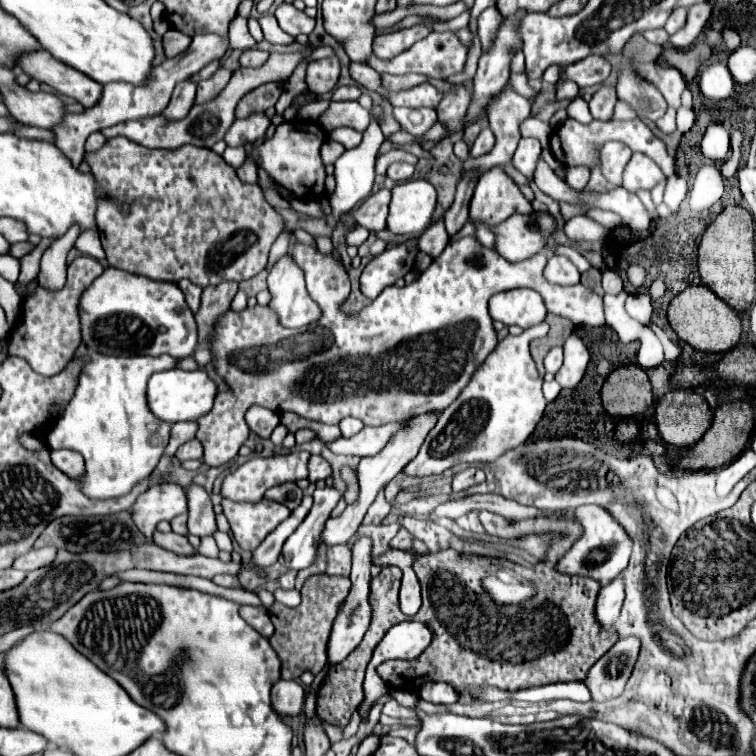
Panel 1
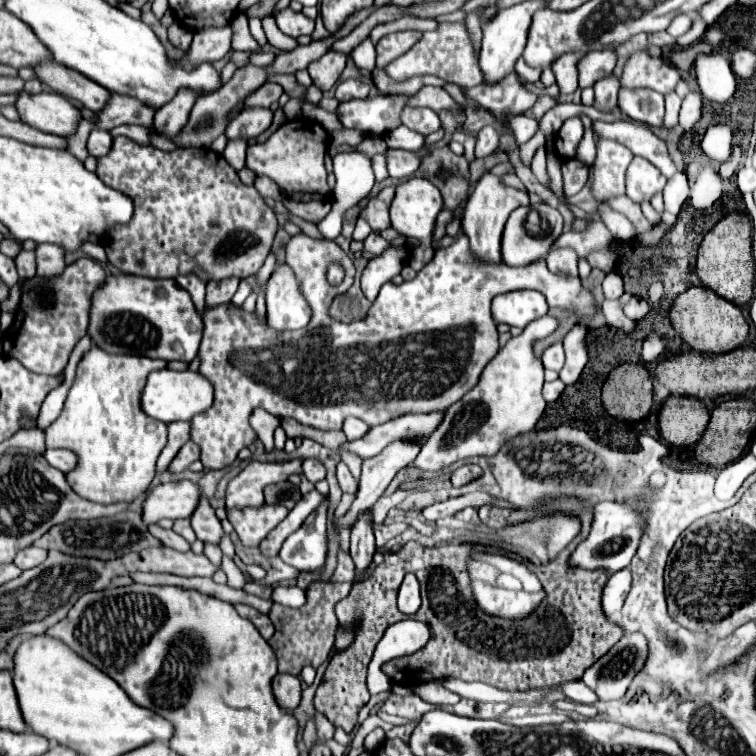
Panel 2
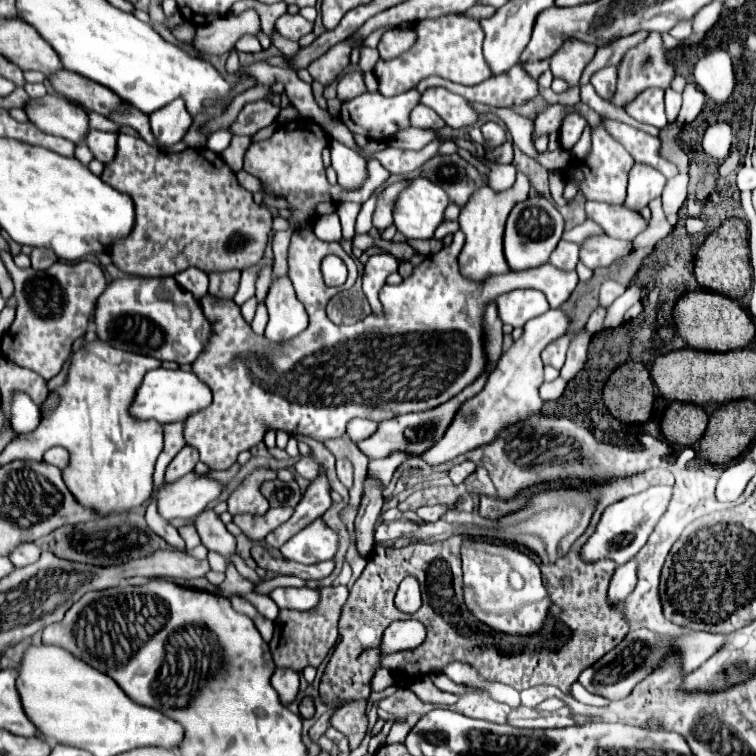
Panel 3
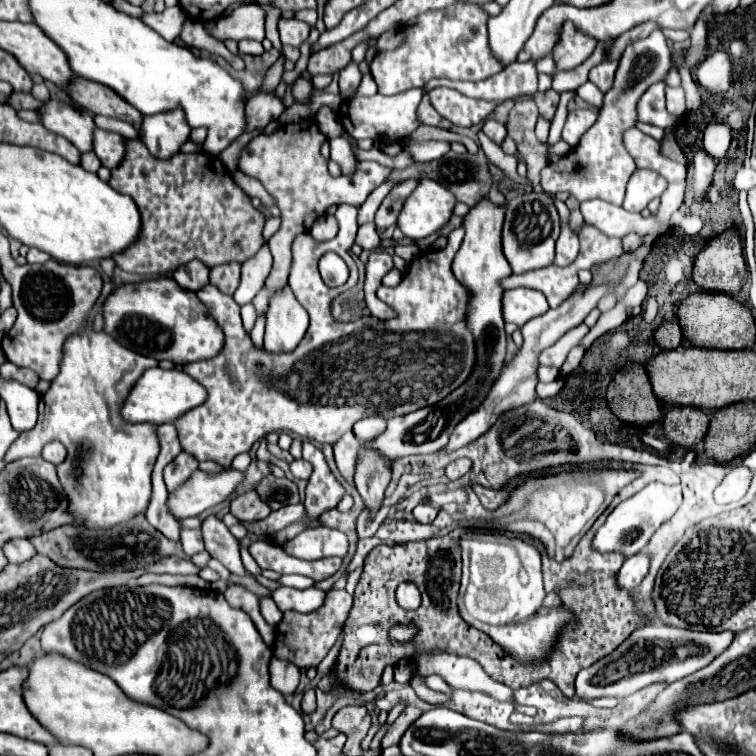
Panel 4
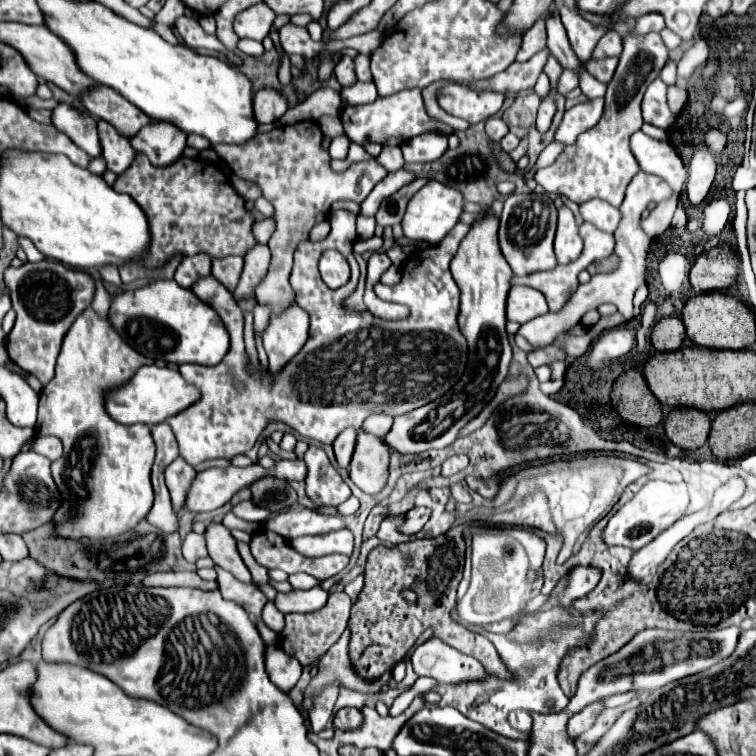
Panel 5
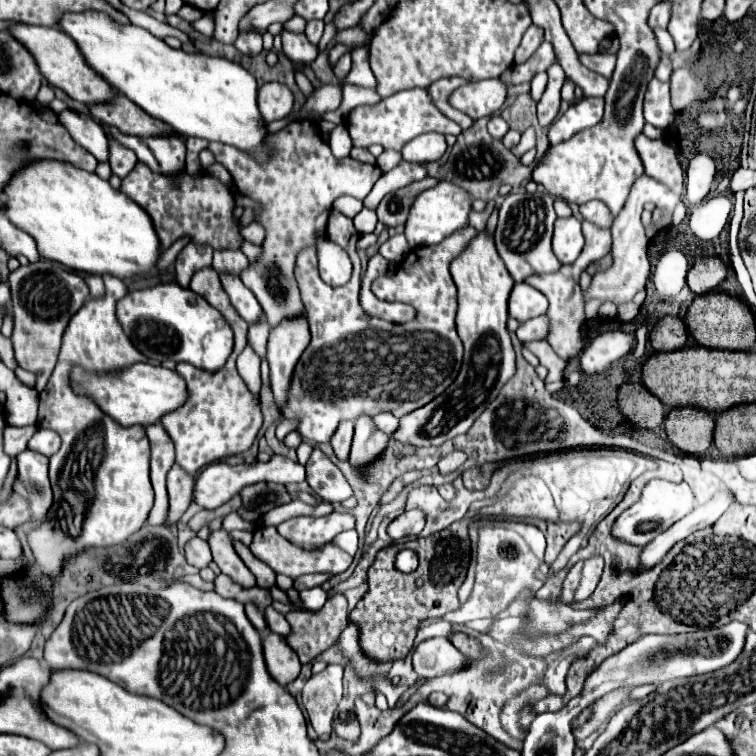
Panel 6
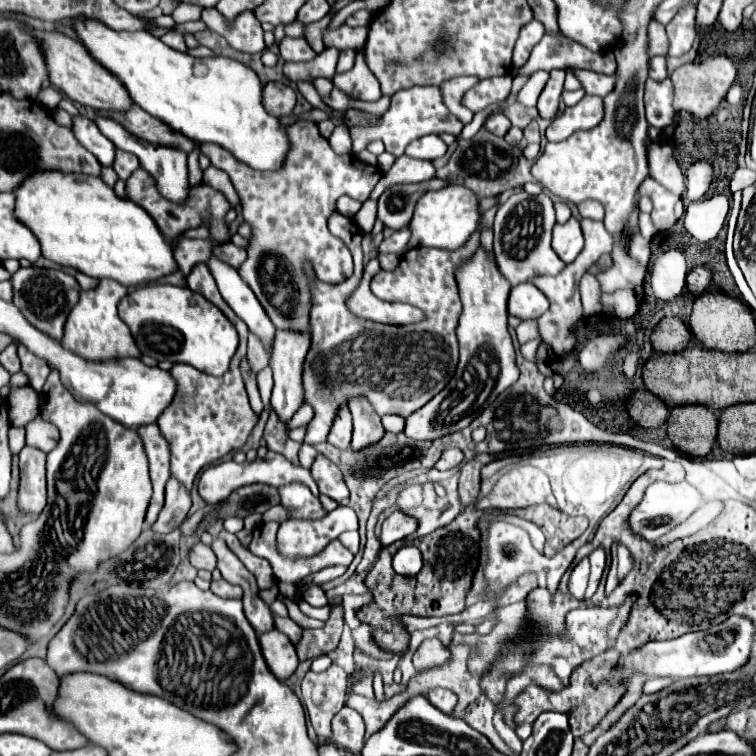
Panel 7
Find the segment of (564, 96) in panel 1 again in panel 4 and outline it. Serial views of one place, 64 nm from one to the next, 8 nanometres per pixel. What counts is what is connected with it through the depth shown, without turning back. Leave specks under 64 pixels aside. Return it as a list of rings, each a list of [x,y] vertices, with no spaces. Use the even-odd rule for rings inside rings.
[[[564,24],[562,32],[564,34],[552,52],[558,72],[574,70],[576,66],[580,66],[594,52],[594,48],[598,44],[590,36],[576,32],[576,28],[572,28],[572,24]]]

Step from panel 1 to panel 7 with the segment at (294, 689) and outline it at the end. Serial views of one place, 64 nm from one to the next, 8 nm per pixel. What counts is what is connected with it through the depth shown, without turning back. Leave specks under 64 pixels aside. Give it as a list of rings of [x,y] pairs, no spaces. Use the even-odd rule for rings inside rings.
[[[272,629],[266,634],[260,634],[260,646],[262,646],[262,654],[266,658],[270,672],[280,682],[288,680],[296,672],[298,656],[296,656],[294,644],[288,640],[288,636]]]

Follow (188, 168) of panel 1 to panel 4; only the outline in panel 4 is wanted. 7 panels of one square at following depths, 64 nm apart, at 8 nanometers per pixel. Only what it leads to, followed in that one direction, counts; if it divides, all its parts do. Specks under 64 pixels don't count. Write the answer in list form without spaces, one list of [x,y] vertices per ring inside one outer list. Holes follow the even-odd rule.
[[[124,138],[124,148],[126,154],[122,162],[114,170],[110,170],[108,184],[118,192],[128,194],[136,202],[142,216],[142,230],[134,244],[130,244],[126,250],[114,256],[118,268],[142,276],[166,274],[192,260],[200,260],[208,268],[214,268],[230,262],[242,264],[262,248],[262,230],[266,224],[266,214],[252,206],[246,192],[232,180],[230,172],[218,156],[212,156],[208,152],[176,152],[168,160],[158,160],[148,152],[146,144],[140,138]]]

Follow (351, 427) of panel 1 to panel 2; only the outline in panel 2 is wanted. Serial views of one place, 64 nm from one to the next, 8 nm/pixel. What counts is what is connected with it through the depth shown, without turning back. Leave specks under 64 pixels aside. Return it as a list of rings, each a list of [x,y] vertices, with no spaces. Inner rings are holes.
[[[346,418],[342,424],[342,432],[346,434],[348,440],[356,440],[358,436],[364,434],[364,430],[368,430],[370,426],[364,424],[360,418]]]

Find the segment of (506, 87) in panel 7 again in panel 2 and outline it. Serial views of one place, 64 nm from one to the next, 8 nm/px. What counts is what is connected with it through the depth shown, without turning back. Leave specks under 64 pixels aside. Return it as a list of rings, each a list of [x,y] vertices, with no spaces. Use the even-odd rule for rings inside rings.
[[[424,86],[420,88],[416,94],[412,94],[406,102],[408,106],[426,106],[432,108],[434,112],[440,110],[458,110],[458,102],[452,100],[452,96],[448,96],[448,92],[444,88],[438,86]]]

